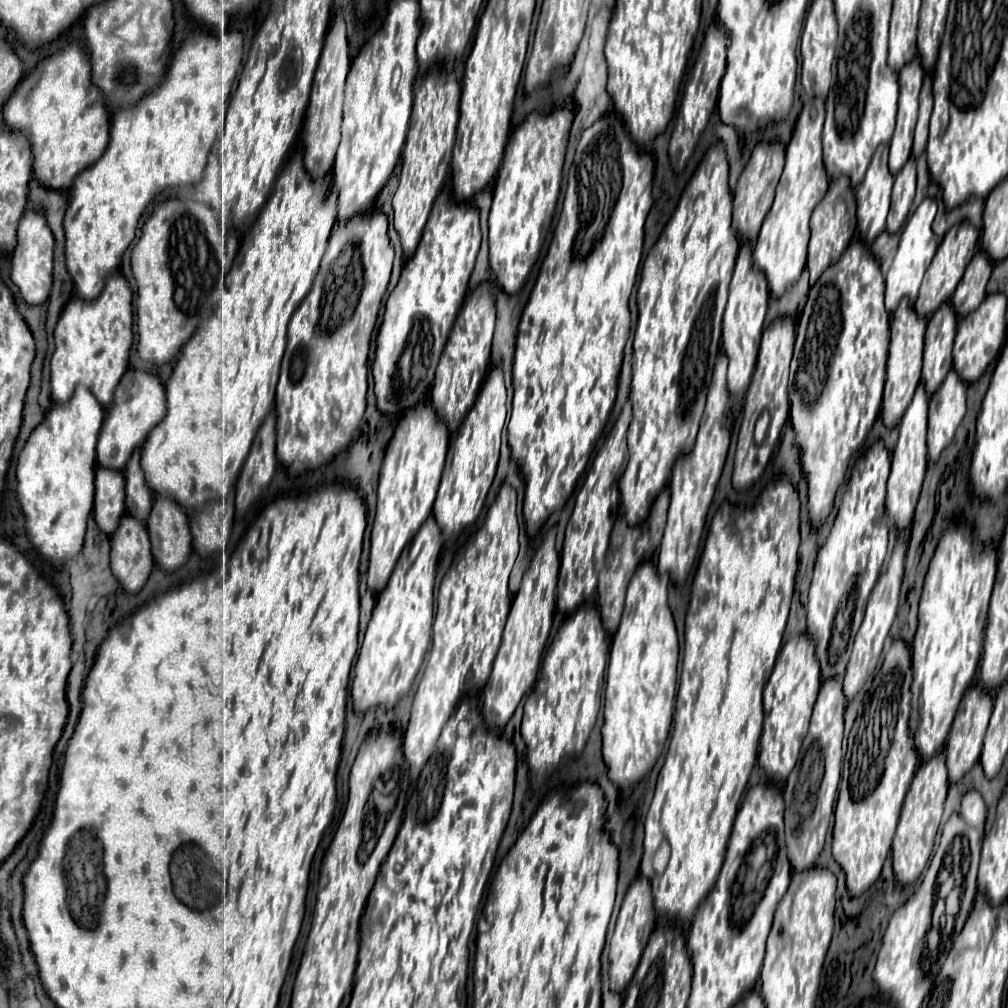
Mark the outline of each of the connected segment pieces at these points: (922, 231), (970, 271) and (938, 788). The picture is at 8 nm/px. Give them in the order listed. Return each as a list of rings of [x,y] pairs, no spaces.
[[[927,196],[917,206],[917,210],[907,220],[907,224],[905,224],[905,228],[901,232],[901,240],[899,240],[895,258],[893,258],[893,262],[891,262],[889,270],[887,270],[887,278],[885,278],[885,284],[887,284],[887,288],[885,288],[885,306],[887,306],[889,312],[893,312],[897,308],[901,298],[909,298],[909,302],[917,300],[917,290],[919,290],[921,278],[923,278],[923,274],[925,274],[927,266],[931,264],[931,258],[933,258],[935,250],[937,250],[937,236],[931,230],[935,212],[937,212],[935,200]]]
[[[979,250],[973,258],[971,264],[967,266],[963,280],[959,282],[959,288],[955,288],[955,294],[951,298],[951,304],[957,312],[957,316],[965,316],[969,312],[973,312],[981,300],[985,298],[985,286],[987,280],[991,276],[991,260],[987,260],[987,256],[983,256],[983,250]]]
[[[937,752],[931,760],[923,762],[917,768],[913,782],[909,786],[909,792],[905,796],[905,802],[903,802],[899,828],[893,838],[893,870],[901,884],[915,882],[927,866],[927,860],[933,850],[935,834],[941,822],[947,786],[949,786],[949,780],[947,780],[947,768],[945,768],[945,752]]]

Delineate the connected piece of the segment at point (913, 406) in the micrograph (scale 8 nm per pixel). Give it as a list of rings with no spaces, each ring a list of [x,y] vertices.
[[[919,382],[919,388],[915,390],[915,396],[899,422],[899,440],[893,450],[891,474],[889,474],[889,482],[887,482],[887,516],[891,518],[891,522],[895,522],[897,530],[905,530],[911,526],[913,510],[915,510],[921,482],[923,482],[925,468],[927,468],[927,444],[925,444],[927,402],[929,402],[929,396],[927,396],[923,384]]]

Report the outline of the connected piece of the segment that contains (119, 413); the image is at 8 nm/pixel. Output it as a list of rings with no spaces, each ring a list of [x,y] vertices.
[[[129,368],[115,390],[113,404],[105,412],[105,420],[97,442],[97,460],[99,460],[97,464],[113,470],[123,470],[133,448],[145,442],[149,430],[163,416],[165,416],[165,388],[161,380],[151,372]]]

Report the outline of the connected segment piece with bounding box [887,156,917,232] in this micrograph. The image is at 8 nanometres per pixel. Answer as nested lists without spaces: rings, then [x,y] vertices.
[[[911,156],[911,160],[907,160],[907,164],[895,176],[893,194],[891,194],[891,210],[887,216],[887,232],[897,232],[903,226],[915,196],[915,180],[917,180],[915,156]]]

